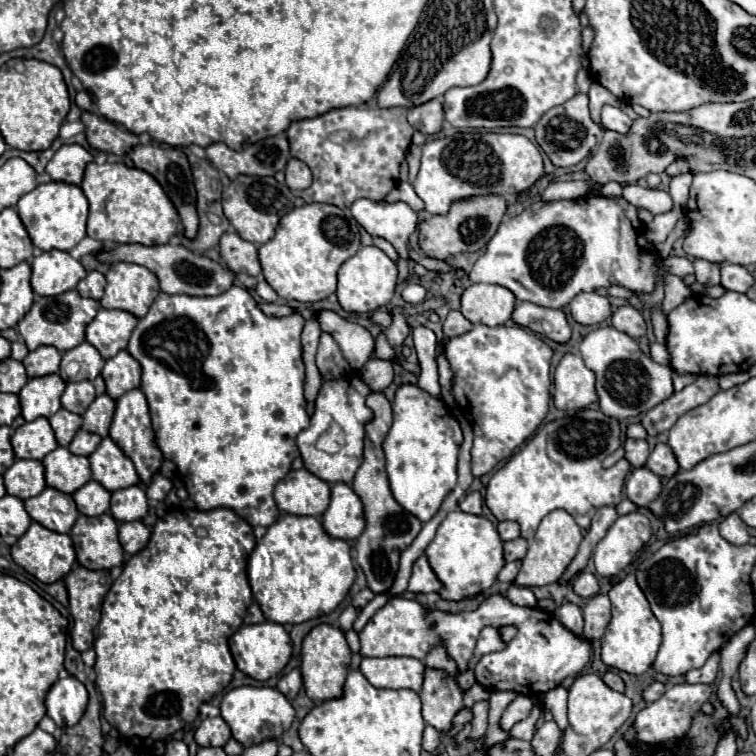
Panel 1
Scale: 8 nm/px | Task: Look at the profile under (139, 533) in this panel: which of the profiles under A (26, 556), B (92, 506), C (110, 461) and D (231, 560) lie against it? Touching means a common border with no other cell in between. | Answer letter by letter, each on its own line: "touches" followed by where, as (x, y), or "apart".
A: apart
B: apart
C: apart
D: touches (145, 546)

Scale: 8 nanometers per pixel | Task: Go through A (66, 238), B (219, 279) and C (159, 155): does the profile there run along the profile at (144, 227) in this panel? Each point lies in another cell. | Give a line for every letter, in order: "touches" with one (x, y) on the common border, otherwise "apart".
A: touches (88, 207)
B: touches (140, 244)
C: touches (160, 186)

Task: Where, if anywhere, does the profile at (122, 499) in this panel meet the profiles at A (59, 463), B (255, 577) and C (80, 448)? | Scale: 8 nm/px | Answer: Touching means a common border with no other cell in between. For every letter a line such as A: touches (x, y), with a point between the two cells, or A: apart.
A: apart
B: apart
C: apart

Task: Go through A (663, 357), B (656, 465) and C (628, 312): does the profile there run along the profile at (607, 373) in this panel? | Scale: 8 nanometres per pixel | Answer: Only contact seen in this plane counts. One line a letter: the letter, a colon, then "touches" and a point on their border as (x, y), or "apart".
A: touches (658, 363)
B: apart
C: touches (623, 332)

